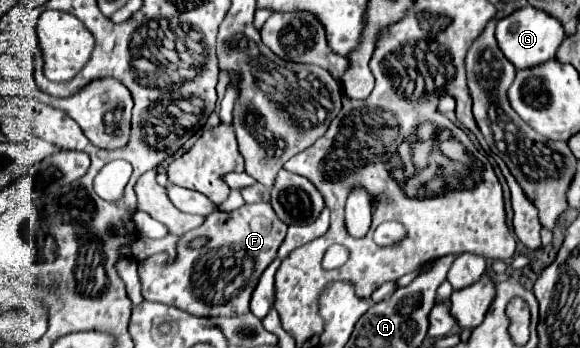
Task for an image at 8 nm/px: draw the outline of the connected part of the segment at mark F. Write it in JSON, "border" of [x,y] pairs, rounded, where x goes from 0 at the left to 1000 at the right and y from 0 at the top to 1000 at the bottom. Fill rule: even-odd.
{"border":[[[466,583],[417,589],[400,612],[369,606],[355,624],[352,647],[321,670],[307,698],[300,756],[290,756],[286,727],[262,733],[238,761],[245,807],[245,848],[255,865],[300,876],[338,911],[403,911],[431,899],[428,859],[448,784],[476,744],[479,710],[493,681],[497,647],[479,629]],[[355,681],[359,698],[345,716],[328,716],[328,693]]]}

